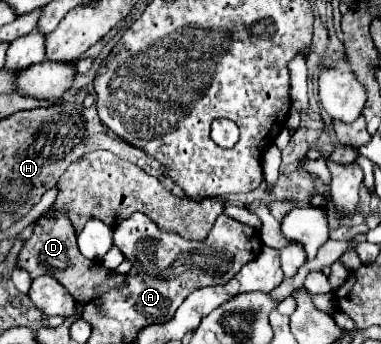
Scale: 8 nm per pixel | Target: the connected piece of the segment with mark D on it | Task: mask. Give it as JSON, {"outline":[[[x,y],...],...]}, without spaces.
{"outline":[[[66,211],[54,213],[54,217],[42,215],[34,223],[34,233],[24,243],[18,255],[18,265],[26,269],[32,275],[32,279],[38,275],[56,277],[80,305],[90,303],[96,295],[102,295],[110,289],[122,289],[126,285],[126,273],[116,273],[112,269],[102,267],[100,261],[90,261],[82,257],[82,253],[76,247],[76,233],[70,217],[66,217]]]}

